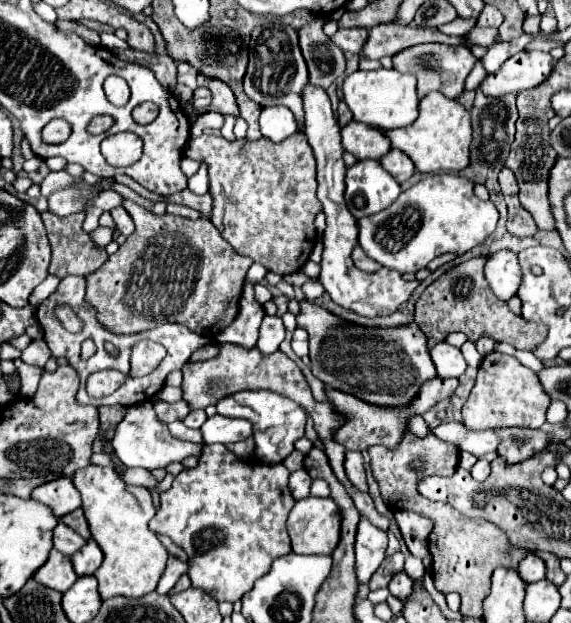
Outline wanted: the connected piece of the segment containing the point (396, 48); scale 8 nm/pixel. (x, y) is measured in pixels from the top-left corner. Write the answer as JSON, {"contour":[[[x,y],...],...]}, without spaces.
{"contour":[[[380,24],[370,30],[366,48],[362,48],[362,58],[380,60],[382,56],[394,56],[410,46],[424,42],[442,42],[442,44],[464,44],[464,38],[446,36],[438,28],[412,28],[400,24]]]}

